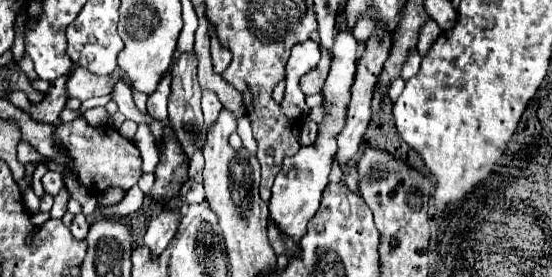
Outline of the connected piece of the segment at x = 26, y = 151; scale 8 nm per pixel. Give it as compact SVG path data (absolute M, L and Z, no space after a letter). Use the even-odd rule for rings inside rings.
M20 142L20 146L18 146L18 162L20 164L26 164L26 162L40 162L42 160L42 156L32 148L32 146L28 146L26 142Z

